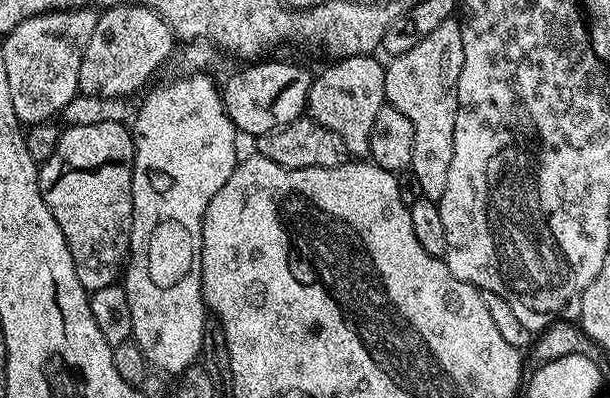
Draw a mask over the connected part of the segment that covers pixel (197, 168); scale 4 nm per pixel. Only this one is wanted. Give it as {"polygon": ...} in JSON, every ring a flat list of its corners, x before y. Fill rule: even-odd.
{"polygon":[[202,71,196,74,189,74,185,78,179,78,176,81,171,80,163,89,159,88,155,94,149,95,138,107,135,119,130,125,131,137,135,143,135,173,131,179,131,193,133,194,133,218,131,219,131,251,127,257,125,265,125,287,127,297,129,298,129,314,133,314,133,330,131,335,135,341,135,345,143,351,148,365,152,369,159,369,168,372,172,378,178,377,187,368,192,367,200,359,203,351,203,335,205,334,205,322,209,319,209,309,203,303,203,287,201,286,201,246,203,245,203,219,205,218,205,210,209,206,209,202,213,198,213,194,217,194,217,190,221,190,221,186,225,186,225,182,229,182,229,174,233,174,235,165,241,159,241,152,235,149,235,136,237,130,233,126,233,122,229,118,229,114,223,105,223,93,220,85,214,84,210,80,208,73]]}

